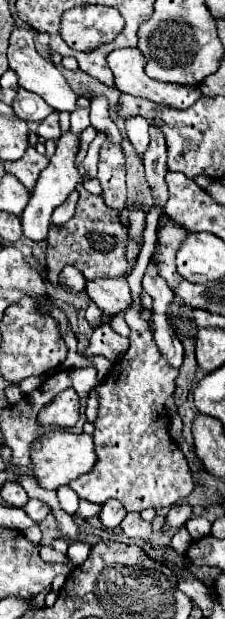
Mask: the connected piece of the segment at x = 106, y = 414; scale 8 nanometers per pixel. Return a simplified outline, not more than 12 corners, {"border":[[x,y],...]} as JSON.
{"border":[[151,207],[127,277],[131,347],[95,387],[81,499],[161,511],[195,489],[167,431],[179,371],[141,319]]}

